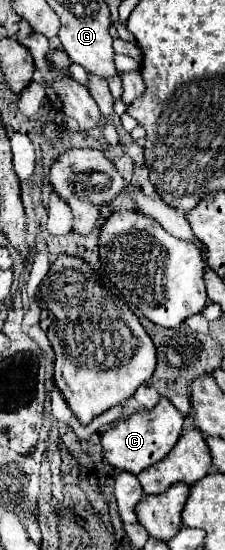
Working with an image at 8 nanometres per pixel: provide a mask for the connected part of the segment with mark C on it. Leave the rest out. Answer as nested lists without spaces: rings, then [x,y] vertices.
[[[160,398],[160,402],[152,410],[132,414],[120,420],[112,430],[102,434],[104,456],[116,470],[140,474],[148,466],[160,462],[174,448],[182,434],[182,420],[182,414],[172,406],[172,402],[168,398]]]

